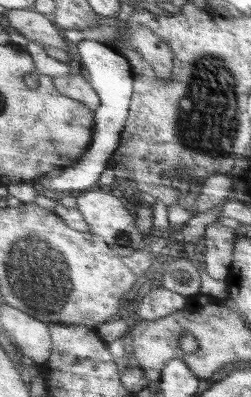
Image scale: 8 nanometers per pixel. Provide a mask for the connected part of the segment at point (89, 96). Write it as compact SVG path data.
M78 69L71 75L65 75L65 77L55 77L55 85L57 85L59 91L62 91L63 95L82 101L95 112L102 105L102 96L99 95L83 69Z

